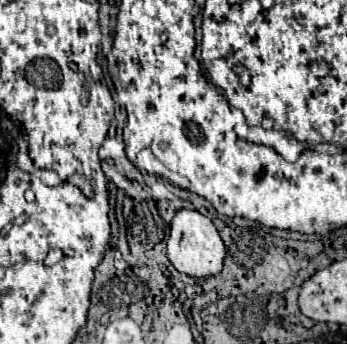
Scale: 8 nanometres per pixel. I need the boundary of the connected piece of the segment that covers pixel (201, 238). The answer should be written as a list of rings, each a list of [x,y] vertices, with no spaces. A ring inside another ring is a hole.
[[[180,209],[176,211],[172,223],[170,223],[170,237],[168,237],[168,259],[170,263],[180,271],[190,277],[210,277],[222,271],[222,261],[224,261],[226,249],[224,243],[214,227],[214,223],[204,217],[198,211],[190,209]]]

